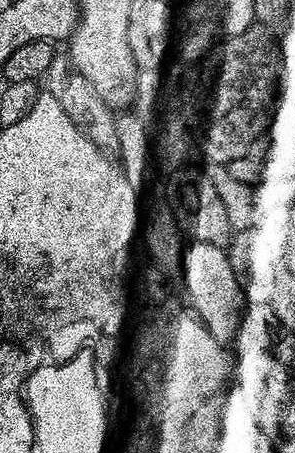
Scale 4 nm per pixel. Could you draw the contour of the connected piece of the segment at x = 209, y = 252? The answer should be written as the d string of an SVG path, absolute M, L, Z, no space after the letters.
M192 241L183 250L182 270L184 269L184 289L188 292L187 304L194 310L199 324L214 335L214 339L221 343L229 343L236 337L236 332L242 329L242 309L245 304L243 291L235 278L229 254L208 243Z

